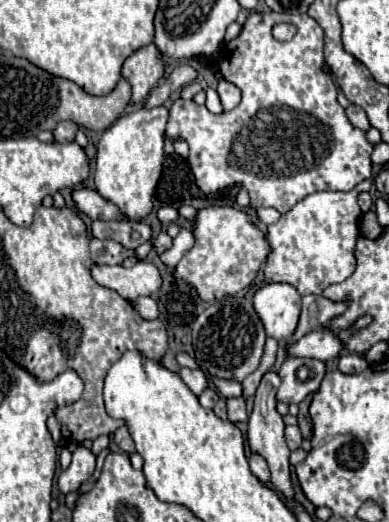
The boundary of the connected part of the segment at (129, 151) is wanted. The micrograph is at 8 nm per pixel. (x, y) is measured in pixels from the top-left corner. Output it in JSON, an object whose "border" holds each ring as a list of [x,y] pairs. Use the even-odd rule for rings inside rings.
{"border":[[[165,107],[139,109],[119,117],[97,145],[97,167],[93,173],[97,193],[117,205],[129,221],[143,221],[153,209],[153,193],[163,167],[163,133],[169,111]]]}

